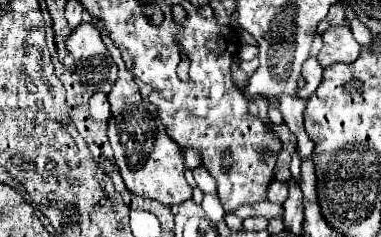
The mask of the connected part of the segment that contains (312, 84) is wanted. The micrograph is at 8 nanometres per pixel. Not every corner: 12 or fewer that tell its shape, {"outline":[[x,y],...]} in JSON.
{"outline":[[315,57],[302,68],[306,80],[298,96],[308,99],[322,80],[323,68]]}

